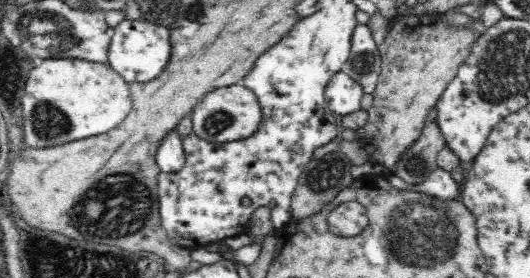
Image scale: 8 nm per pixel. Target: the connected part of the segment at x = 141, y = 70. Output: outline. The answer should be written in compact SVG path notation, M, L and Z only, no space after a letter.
M145 19L120 21L108 47L108 63L128 83L144 83L154 79L170 61L170 29Z

